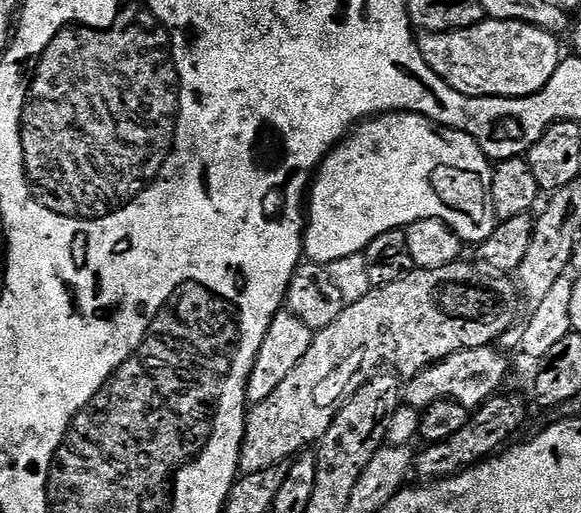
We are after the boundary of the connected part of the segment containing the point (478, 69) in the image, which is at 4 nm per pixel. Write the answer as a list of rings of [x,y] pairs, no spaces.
[[[485,19],[480,25],[448,33],[420,32],[417,40],[425,63],[429,63],[429,67],[433,67],[453,91],[461,91],[466,97],[528,97],[547,86],[561,60],[560,38],[524,21]]]

